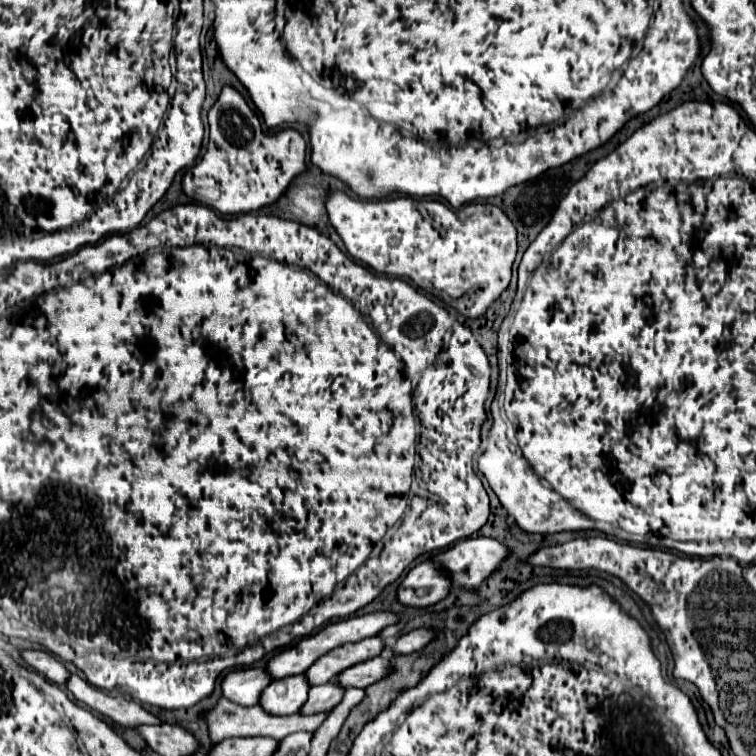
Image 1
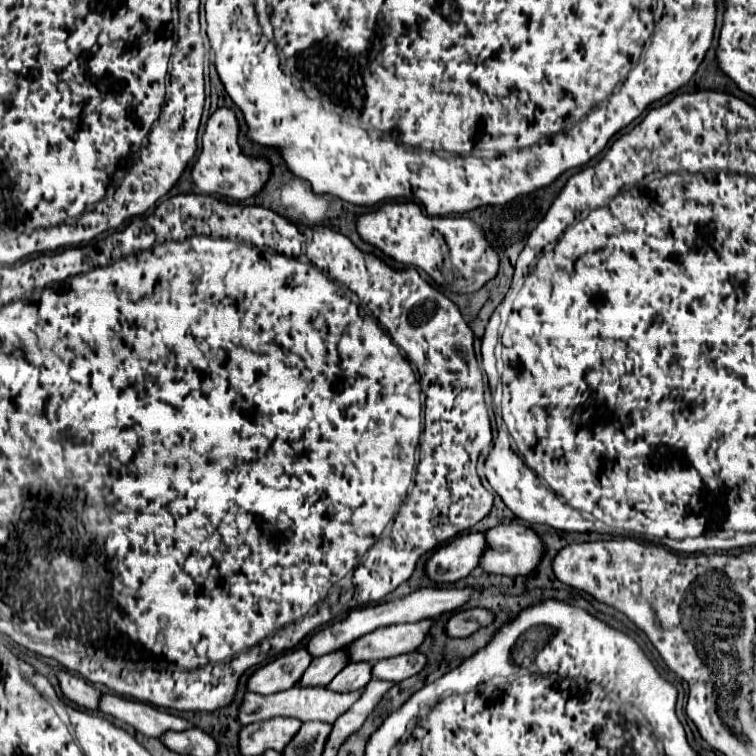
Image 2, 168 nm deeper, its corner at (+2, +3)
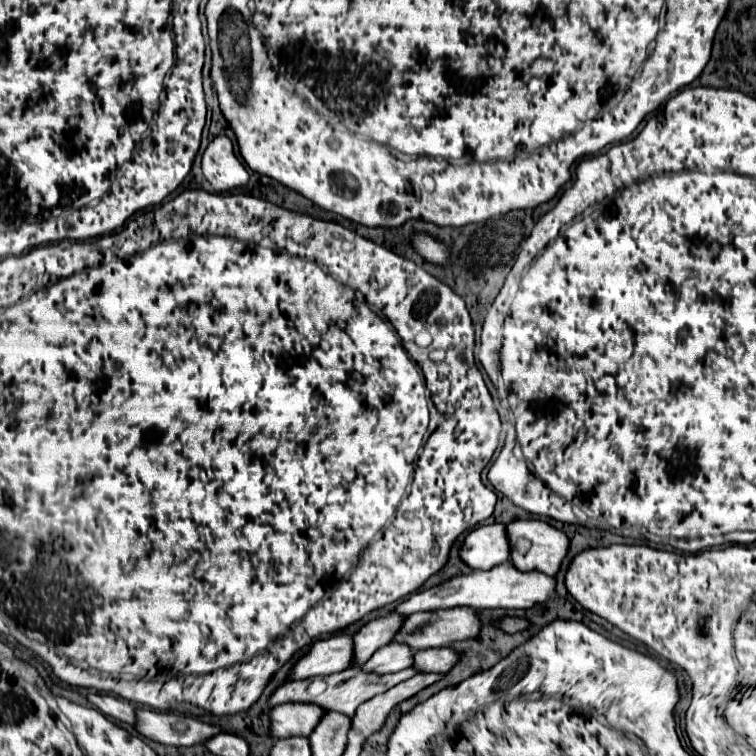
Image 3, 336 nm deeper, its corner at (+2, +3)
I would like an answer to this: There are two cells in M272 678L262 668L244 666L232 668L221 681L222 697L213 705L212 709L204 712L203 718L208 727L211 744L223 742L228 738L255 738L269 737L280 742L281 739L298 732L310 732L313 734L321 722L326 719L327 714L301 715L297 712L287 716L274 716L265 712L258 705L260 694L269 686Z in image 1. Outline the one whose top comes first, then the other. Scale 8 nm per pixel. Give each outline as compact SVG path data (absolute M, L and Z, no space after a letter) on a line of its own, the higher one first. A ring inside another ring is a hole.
M232 668L221 681L222 697L243 707L252 707L258 704L260 694L271 681L272 678L262 668Z
M221 697L212 709L204 712L203 718L208 727L211 744L223 742L228 738L255 738L269 737L280 742L281 739L298 732L310 732L313 734L317 727L321 726L321 722L326 719L327 714L318 712L318 714L301 715L297 712L287 716L274 716L265 712L261 706L254 705L252 707L243 707L239 704Z

